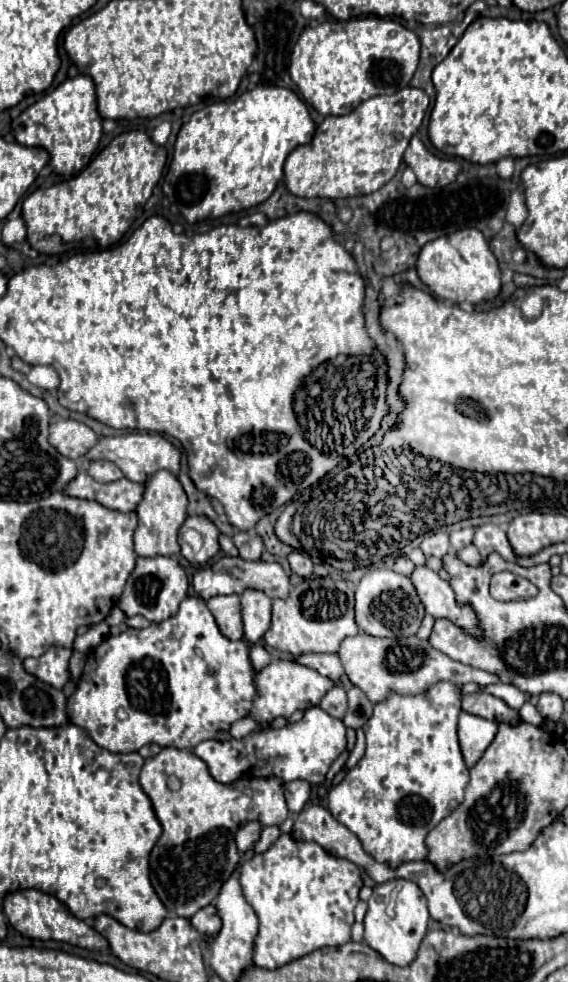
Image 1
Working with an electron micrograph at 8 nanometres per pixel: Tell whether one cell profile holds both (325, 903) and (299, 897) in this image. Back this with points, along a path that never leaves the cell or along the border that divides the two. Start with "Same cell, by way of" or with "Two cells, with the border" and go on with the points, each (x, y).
Same cell, by way of (320, 907)

